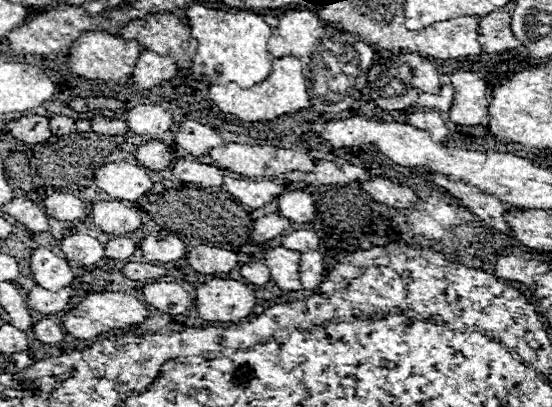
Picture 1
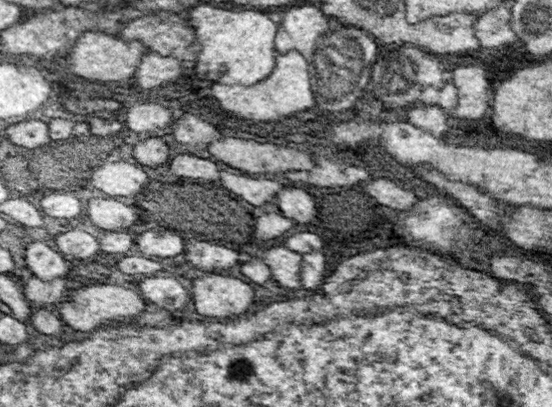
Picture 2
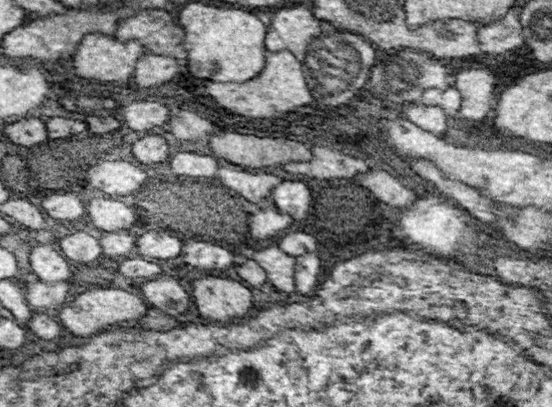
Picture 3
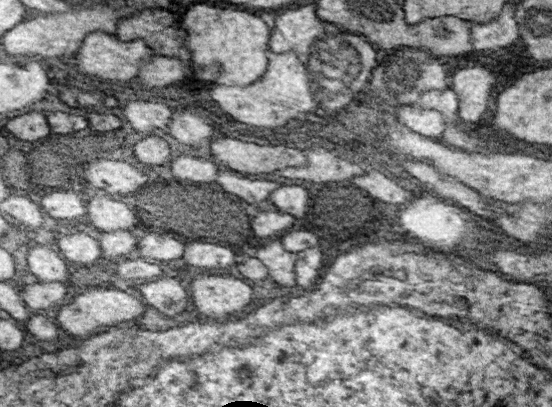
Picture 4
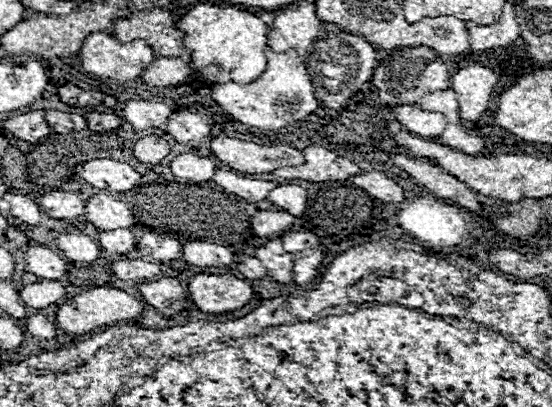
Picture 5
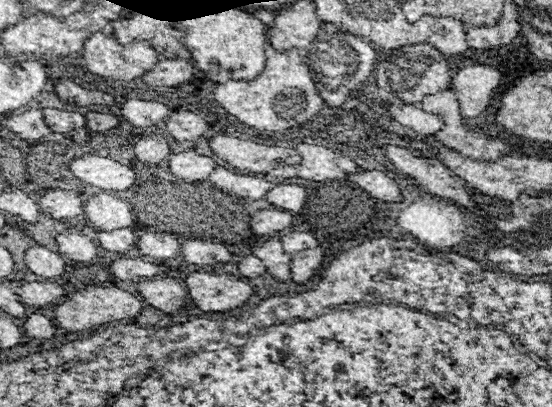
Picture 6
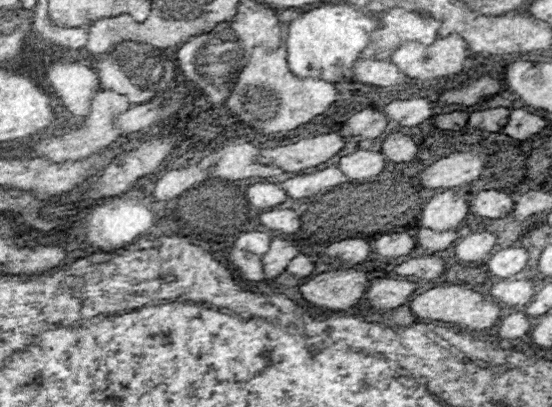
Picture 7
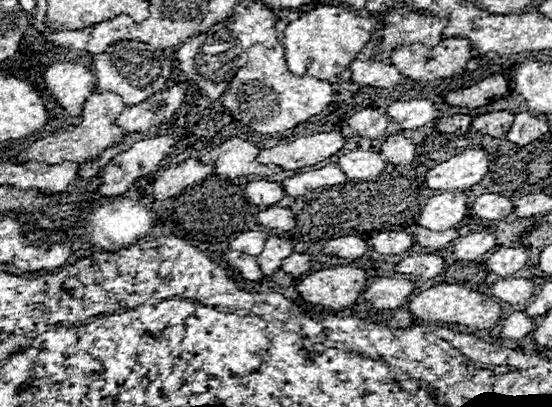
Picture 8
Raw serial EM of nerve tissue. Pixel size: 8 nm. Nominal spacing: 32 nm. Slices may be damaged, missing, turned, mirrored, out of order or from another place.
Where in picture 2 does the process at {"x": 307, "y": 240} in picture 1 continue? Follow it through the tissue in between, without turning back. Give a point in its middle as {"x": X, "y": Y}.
{"x": 303, "y": 243}

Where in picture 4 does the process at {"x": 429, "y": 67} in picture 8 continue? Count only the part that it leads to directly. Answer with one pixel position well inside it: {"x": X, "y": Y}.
{"x": 101, "y": 55}

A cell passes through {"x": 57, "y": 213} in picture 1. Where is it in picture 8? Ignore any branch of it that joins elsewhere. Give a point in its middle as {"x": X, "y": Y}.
{"x": 493, "y": 207}

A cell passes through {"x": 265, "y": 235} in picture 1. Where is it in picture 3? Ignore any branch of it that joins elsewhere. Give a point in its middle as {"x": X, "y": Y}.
{"x": 263, "y": 224}

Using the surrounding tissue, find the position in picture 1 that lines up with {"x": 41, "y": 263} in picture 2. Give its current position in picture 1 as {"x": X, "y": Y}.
{"x": 45, "y": 270}

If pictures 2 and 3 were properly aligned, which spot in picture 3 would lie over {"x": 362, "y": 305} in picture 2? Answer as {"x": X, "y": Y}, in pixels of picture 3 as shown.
{"x": 360, "y": 311}

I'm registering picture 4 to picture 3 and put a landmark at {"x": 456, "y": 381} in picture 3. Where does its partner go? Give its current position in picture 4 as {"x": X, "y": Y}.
{"x": 455, "y": 383}

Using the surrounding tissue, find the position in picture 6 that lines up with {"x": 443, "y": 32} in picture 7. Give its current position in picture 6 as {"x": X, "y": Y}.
{"x": 108, "y": 32}

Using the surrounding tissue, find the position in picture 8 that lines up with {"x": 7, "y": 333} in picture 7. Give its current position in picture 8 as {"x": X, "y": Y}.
{"x": 7, "y": 335}

